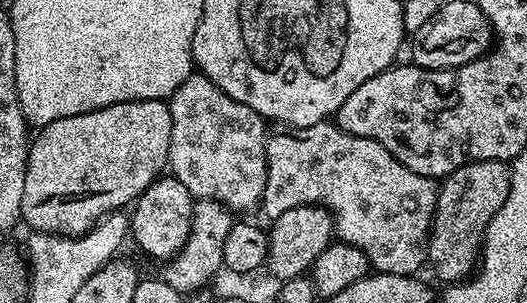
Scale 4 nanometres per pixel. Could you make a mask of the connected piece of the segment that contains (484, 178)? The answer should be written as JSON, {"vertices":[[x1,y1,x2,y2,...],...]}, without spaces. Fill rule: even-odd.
{"vertices":[[476,160,443,177,436,193,432,229,428,232,427,263,443,282,459,282,475,273,484,235,506,194,510,194,511,167,502,160]]}

